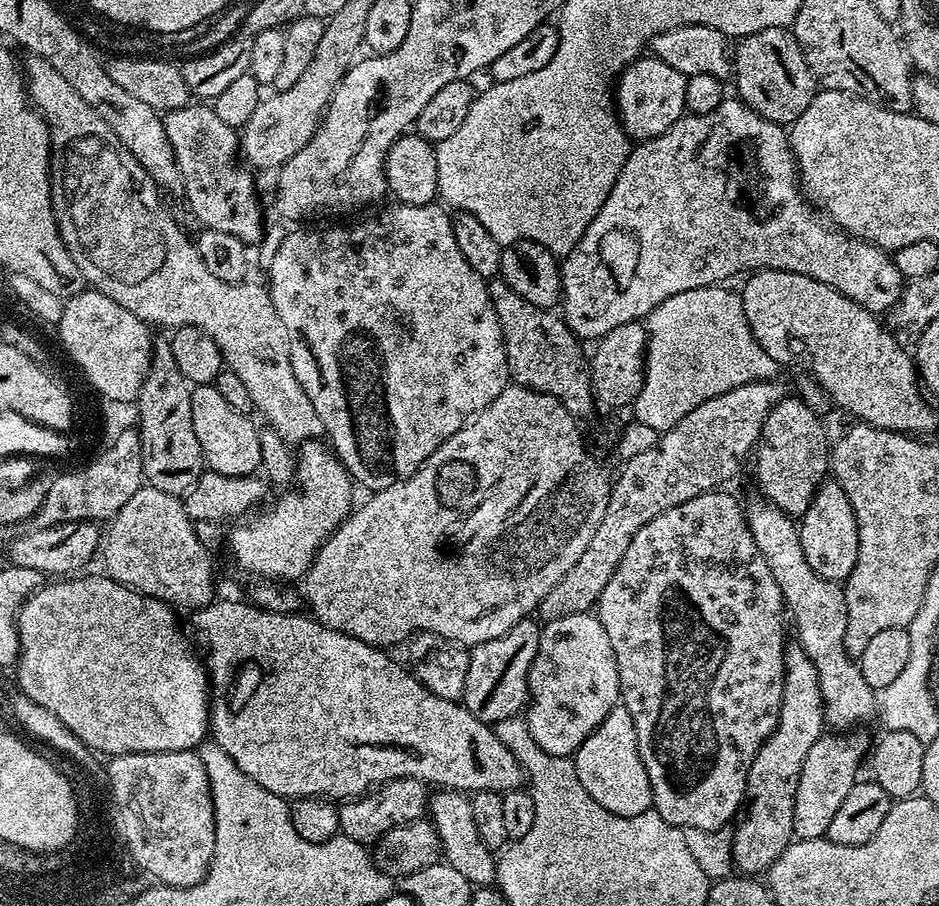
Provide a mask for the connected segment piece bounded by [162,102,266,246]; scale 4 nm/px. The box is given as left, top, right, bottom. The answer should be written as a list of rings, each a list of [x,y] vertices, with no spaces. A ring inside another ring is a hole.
[[[189,102],[184,108],[163,113],[162,119],[166,138],[170,138],[180,176],[184,179],[182,196],[188,199],[188,208],[200,226],[234,234],[234,238],[246,246],[259,245],[266,223],[260,213],[253,173],[238,159],[237,129],[226,126],[226,122],[218,118],[215,107],[204,102]]]

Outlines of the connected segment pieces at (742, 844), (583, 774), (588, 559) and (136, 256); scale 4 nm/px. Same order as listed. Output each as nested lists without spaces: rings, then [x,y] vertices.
[[[799,646],[784,650],[784,685],[778,726],[754,754],[748,771],[748,789],[743,805],[735,817],[732,833],[732,862],[741,873],[764,874],[794,839],[794,798],[798,794],[798,778],[802,762],[810,754],[810,746],[825,731],[824,703],[814,662]]]
[[[618,706],[606,714],[599,726],[582,742],[582,746],[574,753],[578,782],[586,786],[586,794],[598,802],[598,806],[606,806],[610,814],[619,816],[637,816],[652,808],[652,791],[650,778],[646,774],[646,766],[642,766],[642,758],[638,754],[638,738],[634,734],[634,718],[630,718],[630,710]]]
[[[775,379],[755,380],[746,386],[726,390],[726,394],[718,394],[702,402],[702,406],[694,406],[694,410],[670,431],[659,433],[657,444],[650,450],[623,461],[624,469],[611,485],[606,514],[602,514],[602,522],[598,522],[590,546],[582,550],[582,558],[574,562],[558,586],[554,586],[540,603],[538,616],[541,621],[589,611],[599,601],[602,590],[606,590],[606,582],[614,578],[614,570],[626,546],[630,546],[632,536],[638,534],[650,518],[658,518],[658,514],[666,514],[666,510],[674,510],[674,506],[682,506],[682,502],[690,502],[690,498],[698,498],[703,492],[719,489],[739,474],[744,459],[747,456],[749,459],[760,443],[766,414],[770,414],[772,407],[786,395],[786,389],[776,383]]]
[[[29,55],[27,59],[28,61],[23,61],[22,71],[26,77],[26,87],[30,100],[48,124],[48,133],[52,139],[52,208],[56,212],[56,230],[59,232],[66,250],[70,250],[70,254],[74,258],[74,266],[78,266],[80,275],[95,291],[106,294],[106,298],[118,302],[118,306],[130,310],[130,314],[134,314],[149,326],[161,324],[162,327],[168,328],[164,330],[197,328],[206,334],[210,334],[210,338],[214,338],[214,342],[218,346],[221,361],[234,374],[238,374],[238,378],[242,378],[242,382],[246,382],[246,390],[250,390],[253,409],[264,415],[263,423],[267,427],[273,428],[278,434],[278,438],[284,440],[285,444],[299,446],[307,440],[323,437],[322,418],[318,418],[318,410],[314,410],[306,390],[302,390],[302,382],[298,382],[298,378],[294,374],[294,366],[290,362],[290,354],[288,353],[286,330],[282,326],[282,318],[278,318],[278,310],[274,310],[274,302],[270,298],[267,287],[263,283],[227,284],[218,278],[214,278],[214,274],[210,274],[210,270],[206,270],[206,262],[202,262],[195,243],[190,238],[188,240],[183,230],[176,225],[175,218],[164,209],[164,204],[160,201],[160,196],[162,197],[161,189],[157,188],[155,182],[148,177],[146,169],[121,146],[120,140],[112,133],[110,126],[106,126],[106,122],[102,122],[102,118],[98,118],[98,114],[82,98],[82,94],[78,94],[78,90],[74,90],[74,86],[70,86],[70,82],[66,82],[66,78],[62,78],[62,74],[58,74],[58,70],[54,70],[54,66],[50,66],[50,62],[46,62],[46,58]]]

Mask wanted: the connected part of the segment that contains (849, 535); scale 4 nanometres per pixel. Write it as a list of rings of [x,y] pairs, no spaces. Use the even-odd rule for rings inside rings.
[[[835,482],[821,483],[810,506],[799,517],[798,527],[802,554],[806,554],[806,562],[810,562],[814,571],[823,580],[847,580],[850,570],[854,570],[854,562],[858,562],[858,526],[844,487]]]

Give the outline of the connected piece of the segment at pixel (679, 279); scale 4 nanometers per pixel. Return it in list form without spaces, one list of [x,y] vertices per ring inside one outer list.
[[[726,98],[718,106],[718,110],[710,110],[710,114],[701,116],[685,114],[678,122],[674,122],[674,126],[670,126],[668,132],[658,134],[649,140],[639,141],[629,151],[606,202],[602,202],[602,210],[598,210],[590,226],[586,226],[582,238],[566,253],[560,264],[562,315],[568,324],[568,329],[581,342],[595,342],[601,336],[610,334],[614,326],[622,326],[631,320],[643,321],[662,302],[666,302],[666,298],[674,294],[693,292],[695,288],[720,286],[739,272],[748,274],[761,268],[777,268],[794,274],[806,274],[818,282],[826,282],[826,286],[838,290],[846,298],[858,302],[866,310],[877,314],[887,313],[889,309],[895,307],[906,285],[895,259],[885,249],[877,244],[871,244],[869,240],[859,240],[856,236],[849,236],[843,228],[833,226],[813,207],[802,191],[796,170],[796,156],[792,153],[792,141],[785,125],[775,124],[762,118],[762,114],[746,106],[739,98]]]

